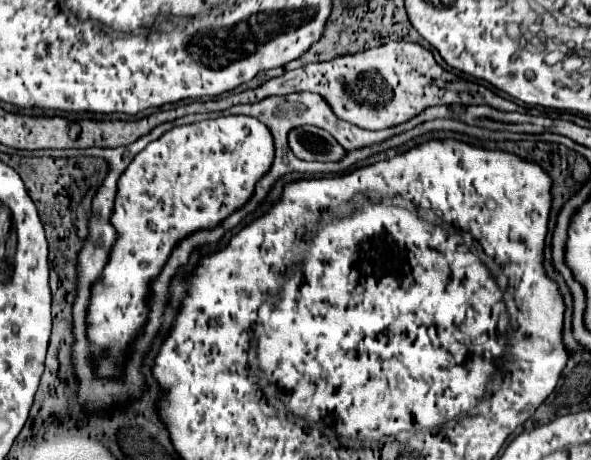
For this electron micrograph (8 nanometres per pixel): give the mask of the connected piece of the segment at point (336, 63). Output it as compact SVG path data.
M389 41L381 47L367 49L355 55L341 55L323 63L309 63L295 71L287 71L281 77L273 77L265 81L257 89L247 89L237 95L219 97L211 101L203 101L201 113L207 111L223 111L239 103L257 103L269 95L289 95L293 91L313 91L325 97L333 111L353 125L363 129L385 129L397 123L403 123L415 117L419 111L431 105L445 103L463 103L463 105L491 105L501 111L519 111L521 107L513 101L507 101L493 93L483 85L469 83L455 73L445 71L433 57L431 51L423 49L417 43L405 41Z

